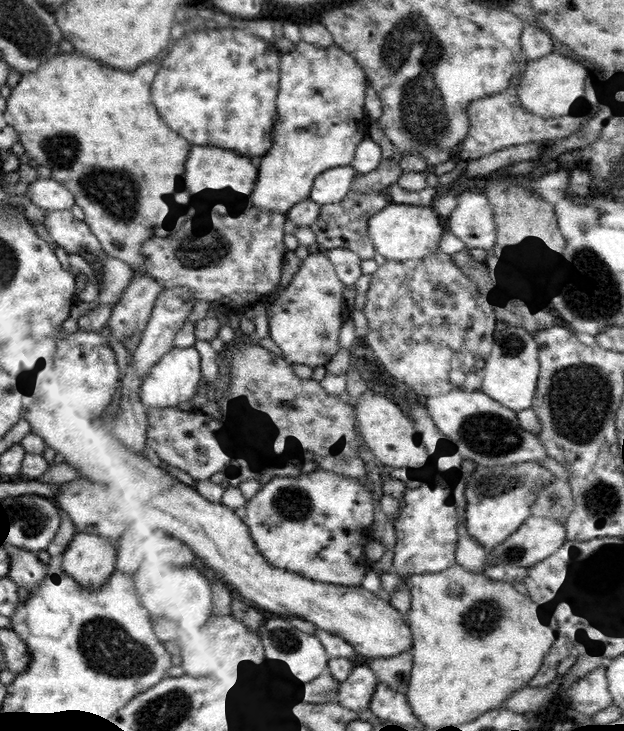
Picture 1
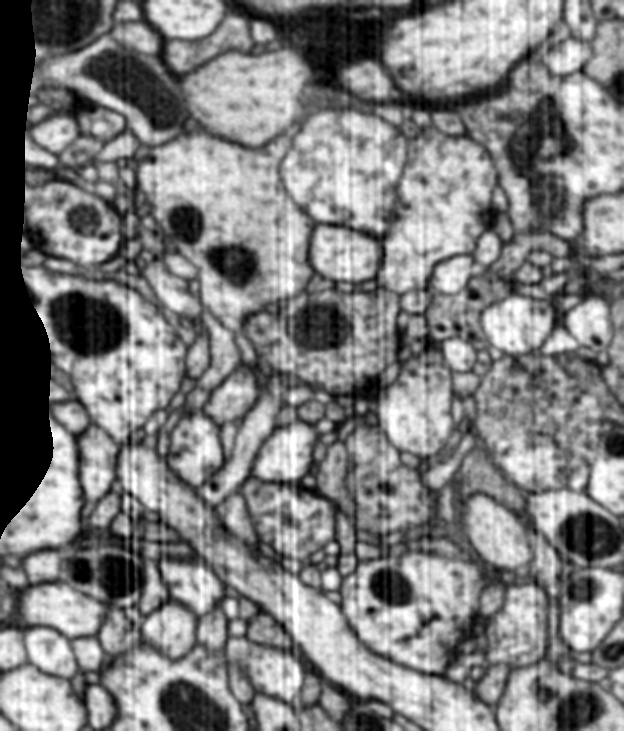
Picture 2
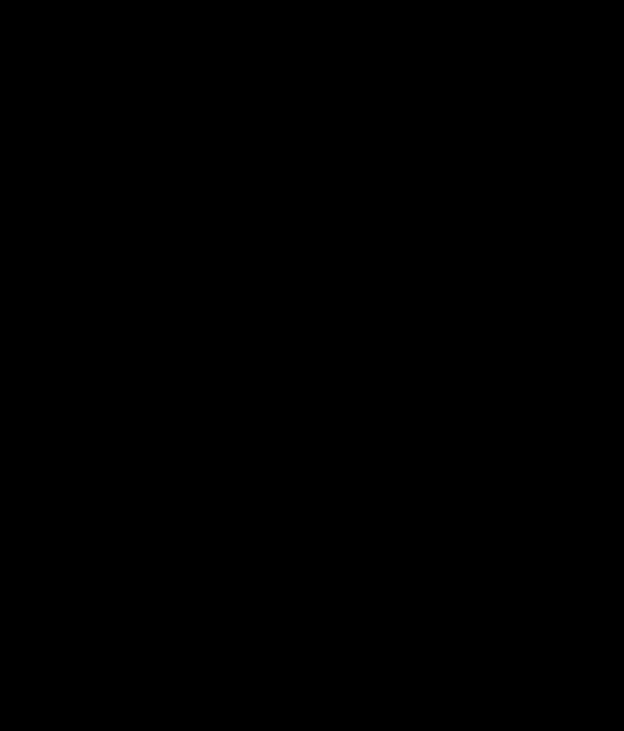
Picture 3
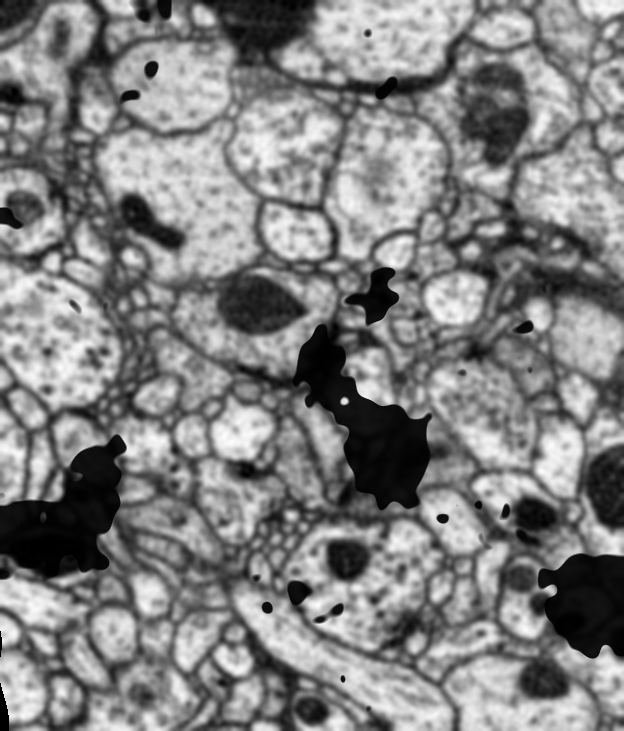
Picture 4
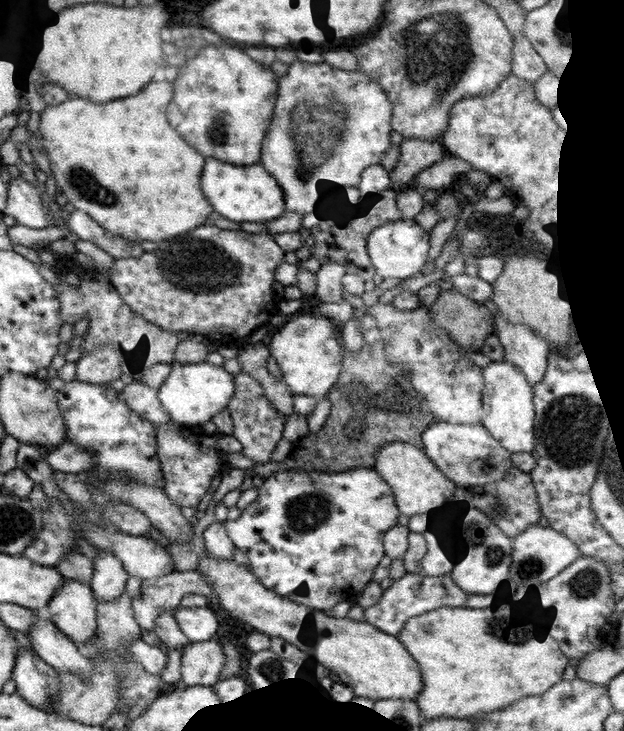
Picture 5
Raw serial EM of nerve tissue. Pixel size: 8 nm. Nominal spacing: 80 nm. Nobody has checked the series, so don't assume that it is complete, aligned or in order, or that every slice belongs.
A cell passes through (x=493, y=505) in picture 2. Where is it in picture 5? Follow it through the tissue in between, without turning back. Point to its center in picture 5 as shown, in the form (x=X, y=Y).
(x=418, y=487)

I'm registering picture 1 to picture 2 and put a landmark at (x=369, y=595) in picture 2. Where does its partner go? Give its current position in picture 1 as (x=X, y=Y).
(x=275, y=511)

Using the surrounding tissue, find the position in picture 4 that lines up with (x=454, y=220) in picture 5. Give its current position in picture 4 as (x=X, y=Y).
(x=512, y=269)

